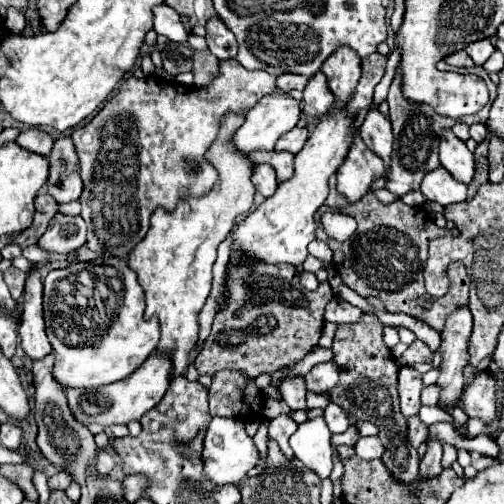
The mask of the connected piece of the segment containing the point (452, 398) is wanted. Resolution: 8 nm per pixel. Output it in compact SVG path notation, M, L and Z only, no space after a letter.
M468 306L456 308L448 318L440 332L440 376L436 384L440 390L438 406L444 412L450 412L454 406L458 406L458 400L462 396L464 386L464 370L468 366L468 340L472 334L472 314Z

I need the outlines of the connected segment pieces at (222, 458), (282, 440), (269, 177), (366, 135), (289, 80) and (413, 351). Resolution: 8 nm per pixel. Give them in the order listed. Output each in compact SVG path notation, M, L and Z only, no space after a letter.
M212 418L210 420L210 426L208 426L206 438L204 438L202 456L204 456L204 472L206 472L206 476L212 482L216 482L218 486L238 484L260 462L258 448L254 446L252 438L246 434L244 422L234 420L234 418Z
M280 414L278 418L270 420L270 424L268 424L268 438L276 440L280 444L280 448L282 448L282 452L286 452L288 458L294 456L288 440L296 432L296 428L298 428L298 424L288 414Z
M258 164L258 166L254 168L252 182L254 182L256 190L258 190L264 198L272 196L272 194L276 192L276 186L278 186L278 182L276 182L276 172L274 172L274 168L272 168L270 164Z
M372 108L372 110L366 114L366 120L364 120L362 126L360 126L360 136L362 136L364 144L366 144L374 154L378 154L378 156L384 160L384 164L386 164L386 176L388 176L392 142L394 142L390 120L384 118L384 116L378 112L378 108Z
M282 74L276 78L276 86L284 92L290 92L290 90L304 90L308 78L306 76L300 76L300 74Z
M416 340L416 342L412 342L408 346L408 350L400 358L396 358L396 362L400 366L412 366L414 362L428 362L430 364L432 362L432 356L434 356L434 352L424 342Z

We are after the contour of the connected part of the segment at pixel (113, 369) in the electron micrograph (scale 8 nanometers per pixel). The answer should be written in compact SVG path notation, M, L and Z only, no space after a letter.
M100 258L90 262L76 262L62 270L52 270L44 278L44 318L42 318L42 278L38 270L32 268L26 274L18 332L22 338L22 348L32 360L40 360L48 356L54 348L56 354L54 378L66 388L68 386L98 388L110 382L124 380L156 350L160 338L158 320L154 318L144 320L144 290L138 284L134 270L128 266L124 258Z

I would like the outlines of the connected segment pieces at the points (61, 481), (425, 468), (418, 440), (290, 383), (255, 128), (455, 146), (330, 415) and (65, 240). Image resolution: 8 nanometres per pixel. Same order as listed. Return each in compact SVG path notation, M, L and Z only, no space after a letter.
M60 470L58 474L50 476L50 480L48 480L48 484L50 484L50 490L56 490L56 488L62 488L62 490L66 490L70 482L72 482L72 476L70 476L66 470Z
M428 440L428 452L424 454L422 462L420 462L420 480L422 478L434 478L442 472L440 466L442 460L442 444L438 440Z
M418 416L408 418L408 440L410 440L410 444L412 444L414 448L418 448L426 438L428 438L428 428L426 428L426 424L422 424Z
M294 376L292 380L282 380L280 386L282 400L290 406L290 410L306 410L306 388L304 380L300 376Z
M268 94L246 114L246 122L234 134L238 150L274 150L276 140L300 120L300 102L288 94Z
M446 128L440 136L440 164L460 182L470 184L474 176L474 156L466 148L464 142L460 142L452 130Z
M330 402L330 404L328 404L328 408L324 410L324 418L326 418L328 428L330 428L330 432L332 432L332 434L344 432L344 430L350 426L350 422L348 422L348 418L346 418L344 410L342 410L342 408L338 408L338 404L334 404L334 402Z
M56 214L50 220L48 230L42 234L38 246L44 250L70 254L86 242L86 222L82 216Z

